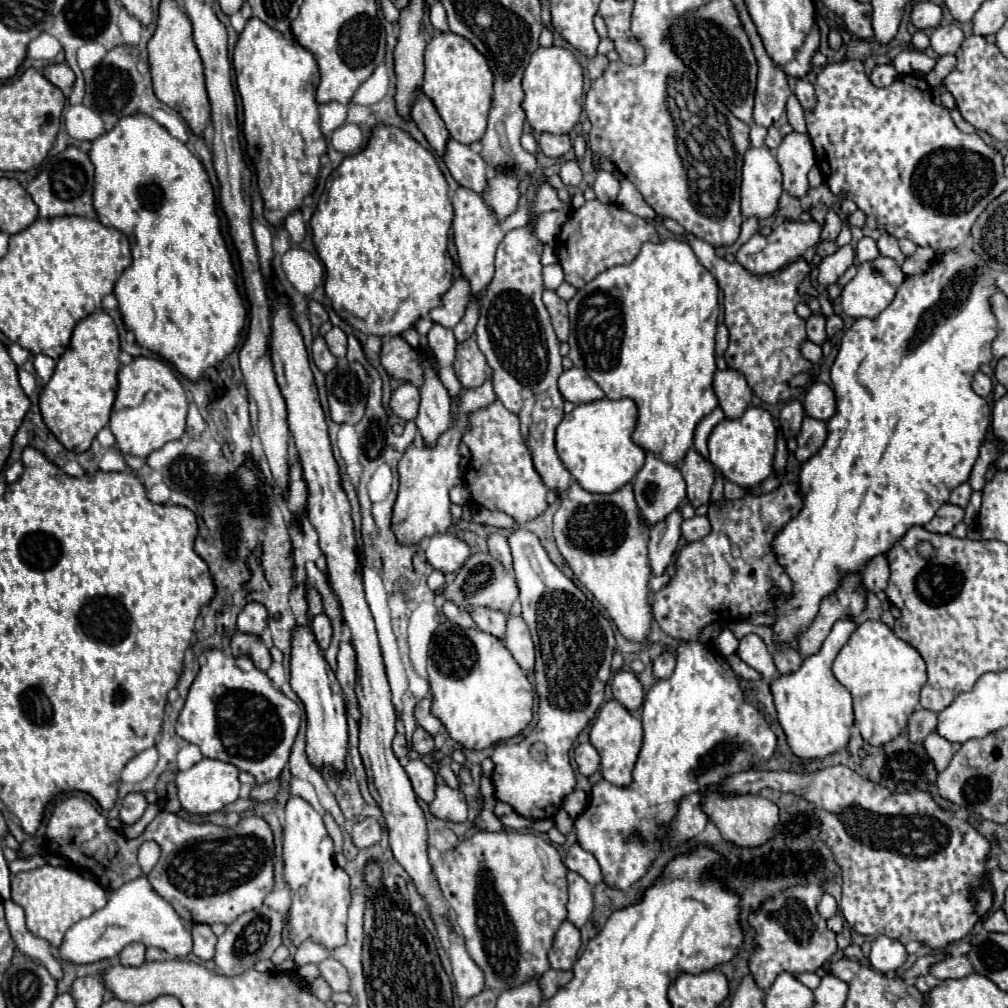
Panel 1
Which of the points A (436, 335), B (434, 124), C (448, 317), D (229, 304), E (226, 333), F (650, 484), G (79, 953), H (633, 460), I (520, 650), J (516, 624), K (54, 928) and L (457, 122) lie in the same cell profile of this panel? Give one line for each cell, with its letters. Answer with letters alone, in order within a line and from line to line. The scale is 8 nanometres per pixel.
A
B
C
D E
F
G
H
I J
K
L

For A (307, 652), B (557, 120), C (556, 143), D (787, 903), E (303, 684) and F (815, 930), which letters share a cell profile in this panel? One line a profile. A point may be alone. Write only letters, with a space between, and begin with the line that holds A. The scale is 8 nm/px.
A E
B
C
D F

